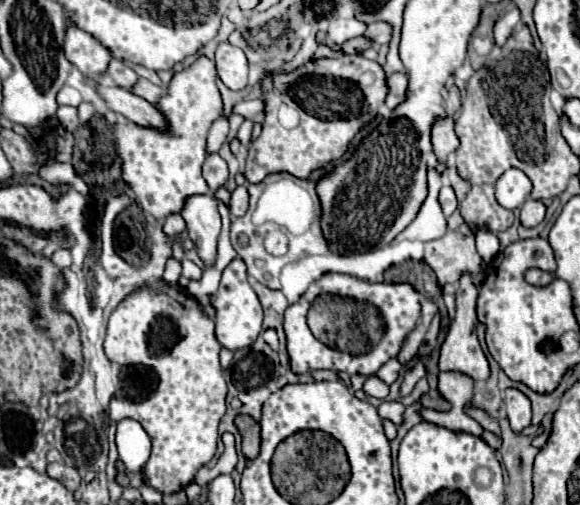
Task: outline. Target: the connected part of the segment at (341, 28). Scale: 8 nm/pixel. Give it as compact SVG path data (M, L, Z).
M349 18L349 20L339 20L337 24L329 24L329 38L335 42L335 44L343 44L347 42L349 38L357 38L357 36L363 36L367 30L367 24L357 20L357 18Z

